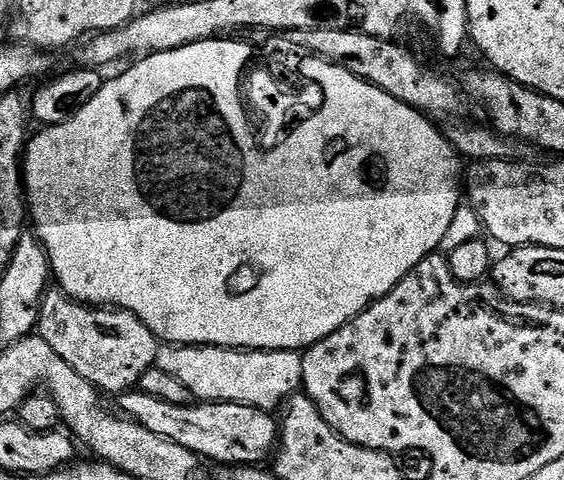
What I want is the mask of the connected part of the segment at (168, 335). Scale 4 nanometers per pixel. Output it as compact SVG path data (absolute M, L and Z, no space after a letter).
M217 37L201 43L191 43L173 51L163 51L157 55L145 54L143 57L137 58L135 60L137 63L133 67L126 68L121 75L116 75L113 79L105 78L98 93L94 93L94 97L90 97L90 101L86 101L86 105L82 105L82 109L78 109L78 113L74 113L74 117L70 117L70 121L59 123L53 127L44 127L37 135L35 132L31 136L24 156L26 203L30 208L31 222L32 219L36 222L35 234L39 235L41 243L48 250L48 260L52 266L55 282L60 282L57 283L59 290L63 291L69 299L74 299L77 303L85 305L109 307L134 313L154 332L157 339L168 345L231 347L250 351L303 352L318 341L330 337L330 333L342 329L342 325L346 325L354 317L358 317L358 313L362 313L371 303L375 303L382 296L391 293L394 285L398 285L398 281L402 281L402 277L409 275L426 256L433 254L443 244L446 229L450 229L450 221L454 221L454 213L462 206L462 167L460 171L462 159L448 142L445 132L439 131L435 127L437 124L429 116L415 111L394 97L390 97L390 93L382 93L382 89L354 77L354 73L333 63L324 62L322 82L324 82L324 87L328 87L328 107L324 107L324 115L320 115L320 119L312 119L312 123L308 123L308 127L301 128L297 135L290 140L290 144L283 147L281 151L276 151L274 157L262 157L256 151L252 151L251 140L244 137L244 115L240 115L240 103L236 103L236 71L240 71L240 63L244 63L244 59L248 59L248 50L251 47L253 47L251 42L242 41L239 43L236 37Z

